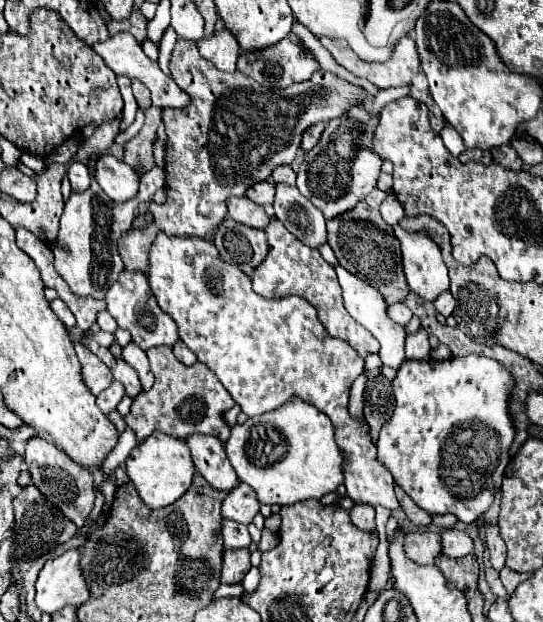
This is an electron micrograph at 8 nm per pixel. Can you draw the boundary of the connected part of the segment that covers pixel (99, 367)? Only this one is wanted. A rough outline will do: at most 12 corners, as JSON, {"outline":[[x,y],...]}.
{"outline":[[74,343],[84,383],[94,395],[112,383],[108,367],[86,345]]}

